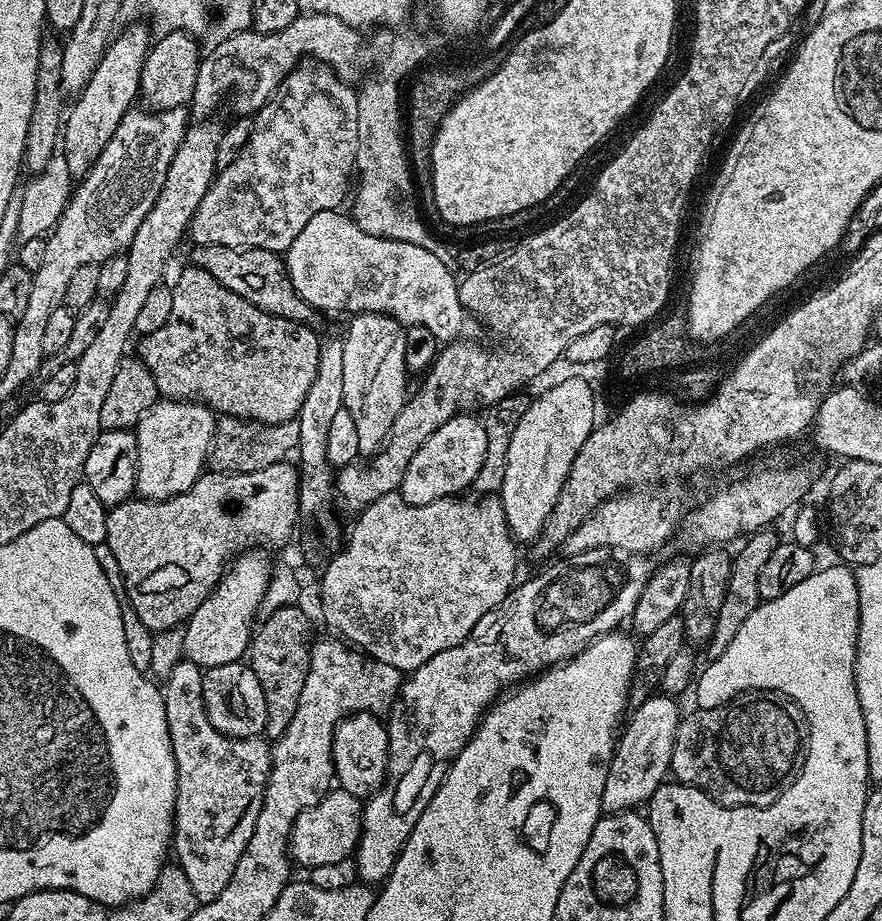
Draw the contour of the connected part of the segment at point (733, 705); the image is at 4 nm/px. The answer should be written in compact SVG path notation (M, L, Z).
M775 690L739 692L733 700L713 708L696 708L685 715L672 739L671 775L681 784L693 784L707 796L713 796L720 804L731 808L758 806L766 808L796 780L804 765L804 753L808 747L808 730L800 706L791 696Z

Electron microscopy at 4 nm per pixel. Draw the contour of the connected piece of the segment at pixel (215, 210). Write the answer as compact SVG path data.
M306 64L293 68L291 74L277 86L276 93L258 109L252 121L252 133L237 160L226 166L212 181L212 187L192 215L190 240L192 236L196 246L221 244L231 248L262 248L284 254L314 214L341 207L344 191L353 179L358 151L357 89L343 84L331 67Z

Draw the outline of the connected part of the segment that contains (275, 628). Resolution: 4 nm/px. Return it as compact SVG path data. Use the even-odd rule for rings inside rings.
M289 606L274 610L263 619L248 642L246 662L254 674L258 674L258 682L262 682L262 694L266 694L266 726L263 735L275 738L283 734L286 726L290 726L290 718L294 718L294 710L298 710L298 694L302 694L310 651L309 641L304 641L308 616L300 606Z

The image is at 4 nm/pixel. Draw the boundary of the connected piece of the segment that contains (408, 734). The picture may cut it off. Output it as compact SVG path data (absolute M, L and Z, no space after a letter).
M632 574L627 579L628 588L624 588L624 592L620 592L620 596L616 596L616 600L612 600L612 604L608 604L608 608L604 608L604 612L600 612L600 616L596 616L592 624L580 624L580 628L572 628L568 624L568 632L556 632L556 636L544 636L544 632L540 632L540 628L536 628L536 624L528 620L528 604L524 604L524 592L513 587L508 597L494 606L494 610L486 610L486 614L478 618L478 626L474 626L474 630L470 630L468 637L458 642L458 646L450 646L450 650L442 650L442 654L434 654L430 662L422 662L422 666L412 669L407 679L401 683L400 694L386 720L389 744L388 770L384 784L363 801L362 830L354 853L356 874L363 883L372 886L375 885L375 880L382 882L391 874L394 862L400 857L422 810L426 810L430 798L434 798L434 794L440 789L449 764L475 734L485 712L496 703L501 693L566 660L574 659L599 636L615 632L631 621L634 606L638 606L638 598L646 586L648 576Z

